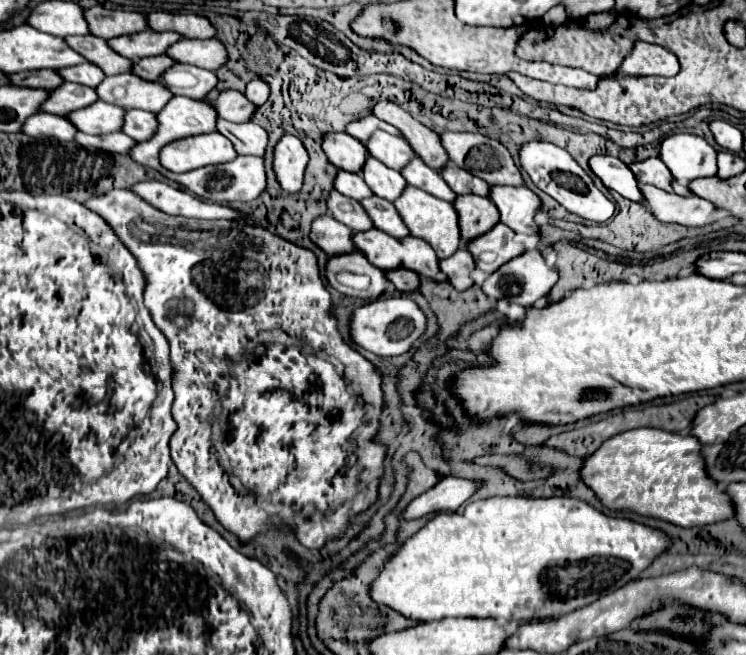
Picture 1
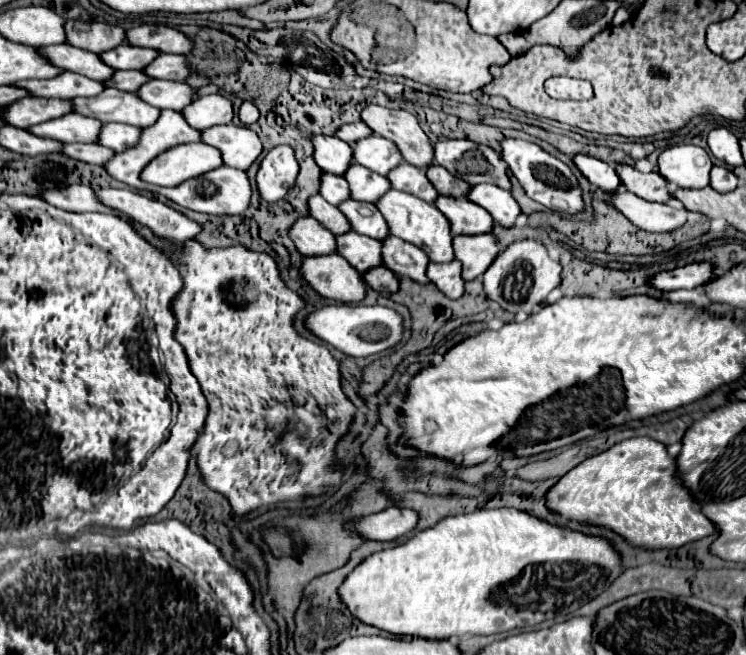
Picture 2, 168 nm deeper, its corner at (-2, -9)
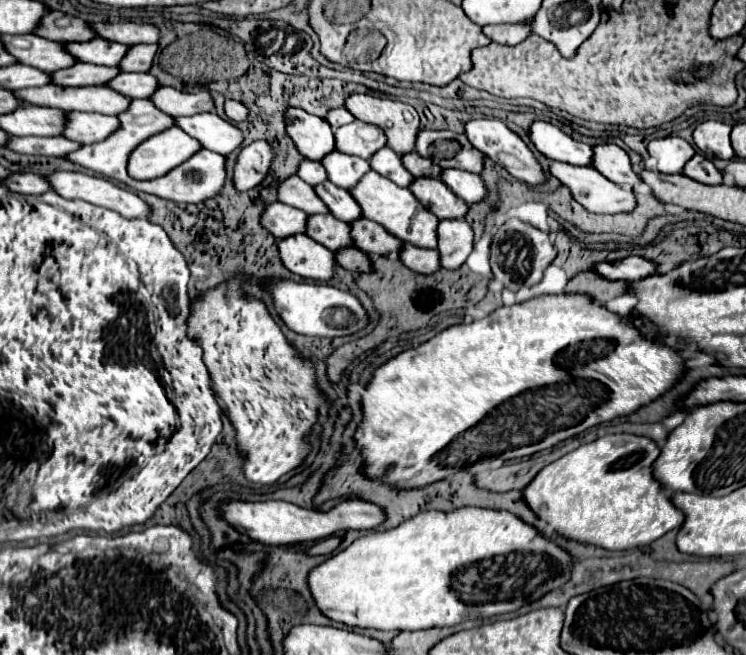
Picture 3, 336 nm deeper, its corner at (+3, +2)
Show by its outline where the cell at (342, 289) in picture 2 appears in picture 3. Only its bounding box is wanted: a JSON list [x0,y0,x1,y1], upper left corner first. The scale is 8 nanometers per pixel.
[277,234,335,282]

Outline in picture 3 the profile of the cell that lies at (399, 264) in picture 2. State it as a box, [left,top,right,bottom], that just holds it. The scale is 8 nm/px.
[349,218,403,256]

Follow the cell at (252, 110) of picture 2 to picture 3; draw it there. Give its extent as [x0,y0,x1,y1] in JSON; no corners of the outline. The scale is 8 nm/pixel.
[225,100,247,122]

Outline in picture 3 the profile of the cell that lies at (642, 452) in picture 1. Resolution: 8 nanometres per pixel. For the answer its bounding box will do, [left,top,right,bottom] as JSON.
[523,434,683,552]

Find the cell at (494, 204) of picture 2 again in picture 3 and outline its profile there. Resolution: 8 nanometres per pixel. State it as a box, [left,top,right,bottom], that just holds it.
[441,168,487,202]

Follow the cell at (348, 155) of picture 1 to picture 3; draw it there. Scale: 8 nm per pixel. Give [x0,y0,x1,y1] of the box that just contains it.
[285,108,333,160]

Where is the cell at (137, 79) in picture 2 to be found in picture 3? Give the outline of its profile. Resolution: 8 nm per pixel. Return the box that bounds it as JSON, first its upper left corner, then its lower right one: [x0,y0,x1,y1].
[51,64,119,86]

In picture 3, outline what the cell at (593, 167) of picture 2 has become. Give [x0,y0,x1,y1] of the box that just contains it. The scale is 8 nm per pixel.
[529,122,593,166]

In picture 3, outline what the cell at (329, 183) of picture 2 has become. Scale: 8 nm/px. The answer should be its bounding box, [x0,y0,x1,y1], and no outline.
[295,160,327,184]

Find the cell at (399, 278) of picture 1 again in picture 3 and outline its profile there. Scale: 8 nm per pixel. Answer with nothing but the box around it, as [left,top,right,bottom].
[335,246,369,272]

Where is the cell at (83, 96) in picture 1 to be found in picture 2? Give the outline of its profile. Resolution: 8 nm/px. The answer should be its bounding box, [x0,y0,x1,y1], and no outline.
[6,97,74,129]

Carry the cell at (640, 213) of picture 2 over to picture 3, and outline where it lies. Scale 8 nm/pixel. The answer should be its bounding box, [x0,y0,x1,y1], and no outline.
[547,162,633,214]

